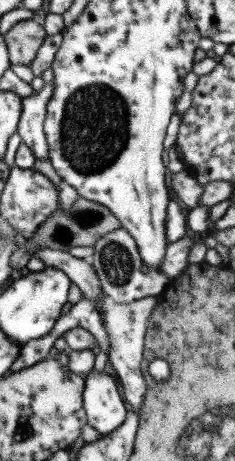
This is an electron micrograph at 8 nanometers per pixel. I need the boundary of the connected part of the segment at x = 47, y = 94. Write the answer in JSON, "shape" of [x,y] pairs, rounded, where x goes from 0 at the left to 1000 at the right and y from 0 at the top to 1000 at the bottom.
{"shape":[[[226,176],[191,182],[157,202],[94,213],[85,265],[68,286],[89,295],[94,308],[140,328],[149,343],[200,345],[204,310],[187,286],[196,230],[226,204]]]}

